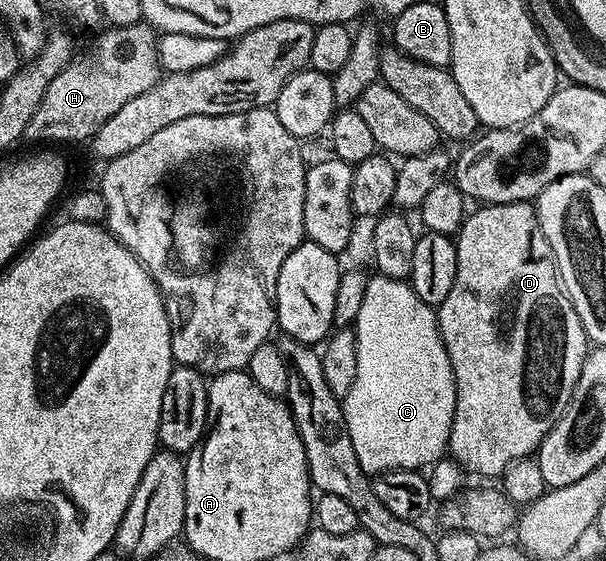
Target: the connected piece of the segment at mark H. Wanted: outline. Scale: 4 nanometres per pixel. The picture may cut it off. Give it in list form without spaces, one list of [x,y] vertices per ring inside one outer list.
[[[141,23],[139,25],[131,25],[130,27],[118,27],[117,29],[108,27],[105,30],[105,33],[96,41],[96,58],[93,59],[92,65],[87,65],[86,62],[76,59],[67,65],[61,73],[54,75],[54,79],[50,79],[50,87],[46,87],[46,95],[42,95],[42,103],[38,103],[38,111],[34,111],[34,115],[30,119],[30,127],[26,127],[24,132],[23,140],[25,142],[37,141],[40,144],[37,146],[40,147],[60,147],[56,145],[68,145],[71,141],[87,142],[100,130],[102,123],[106,123],[106,119],[110,119],[110,115],[114,115],[114,111],[118,111],[125,103],[130,103],[130,99],[134,99],[134,95],[142,95],[142,91],[150,91],[150,87],[160,80],[162,70],[156,58],[156,37],[153,30],[147,24]]]

